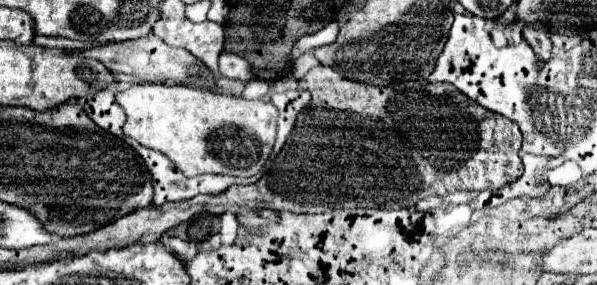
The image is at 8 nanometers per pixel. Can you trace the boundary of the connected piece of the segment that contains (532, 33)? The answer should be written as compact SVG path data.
M527 23L523 27L523 37L535 49L535 53L541 57L541 61L545 61L545 59L551 57L551 41L549 41L547 33L539 25Z

